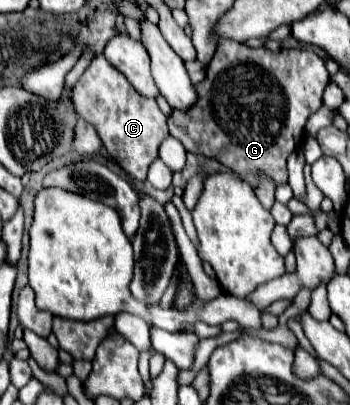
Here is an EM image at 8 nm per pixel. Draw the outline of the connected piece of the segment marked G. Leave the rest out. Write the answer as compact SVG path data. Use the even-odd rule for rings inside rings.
M223 41L215 51L205 79L195 85L197 101L189 109L173 109L167 117L169 135L177 137L191 153L217 159L243 181L259 187L261 175L267 175L275 185L287 183L287 157L305 141L305 123L311 113L321 107L321 95L331 81L325 67L325 57L311 49L283 49L279 55L259 47L253 49L245 43Z

